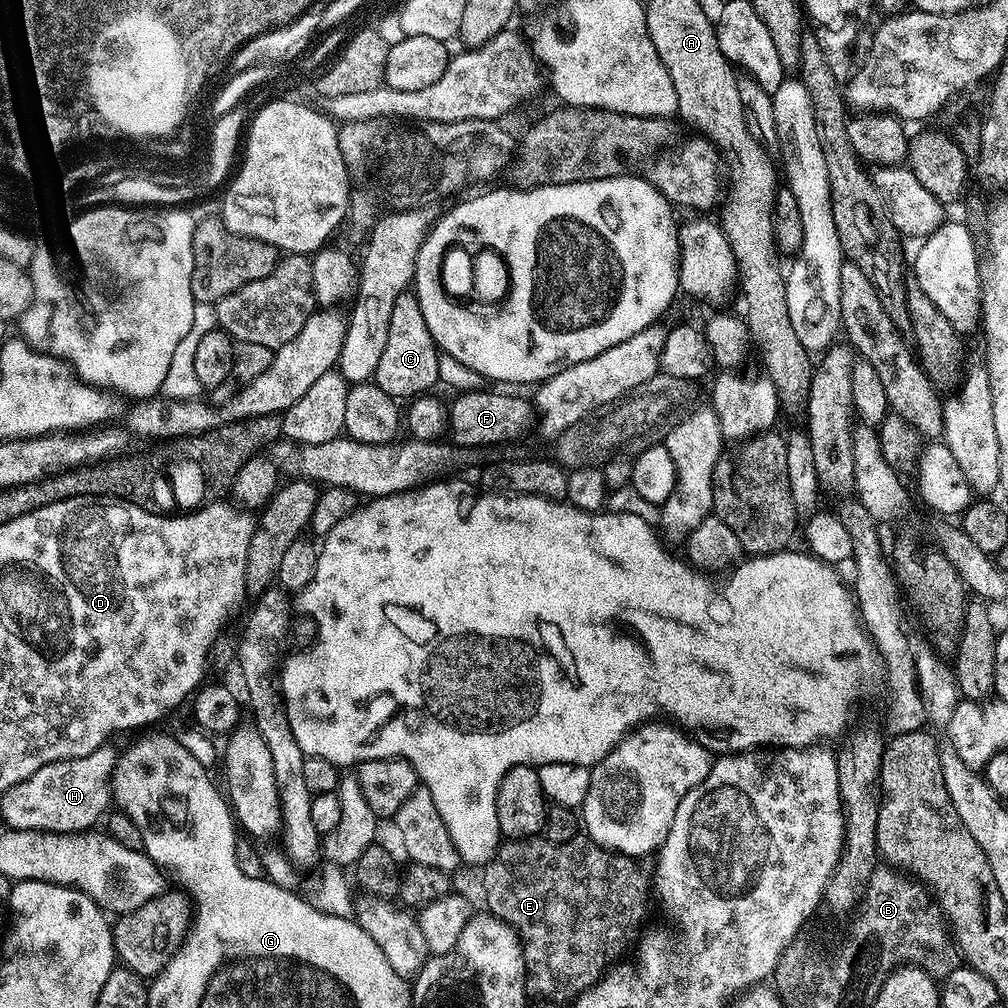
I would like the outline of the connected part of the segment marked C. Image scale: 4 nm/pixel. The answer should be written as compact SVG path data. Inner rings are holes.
M405 290L398 294L394 302L394 314L390 314L390 334L386 334L386 346L382 349L382 358L378 358L374 383L394 398L411 398L431 393L435 389L432 387L437 387L439 381L441 355L426 326L426 320L422 318L415 291Z

